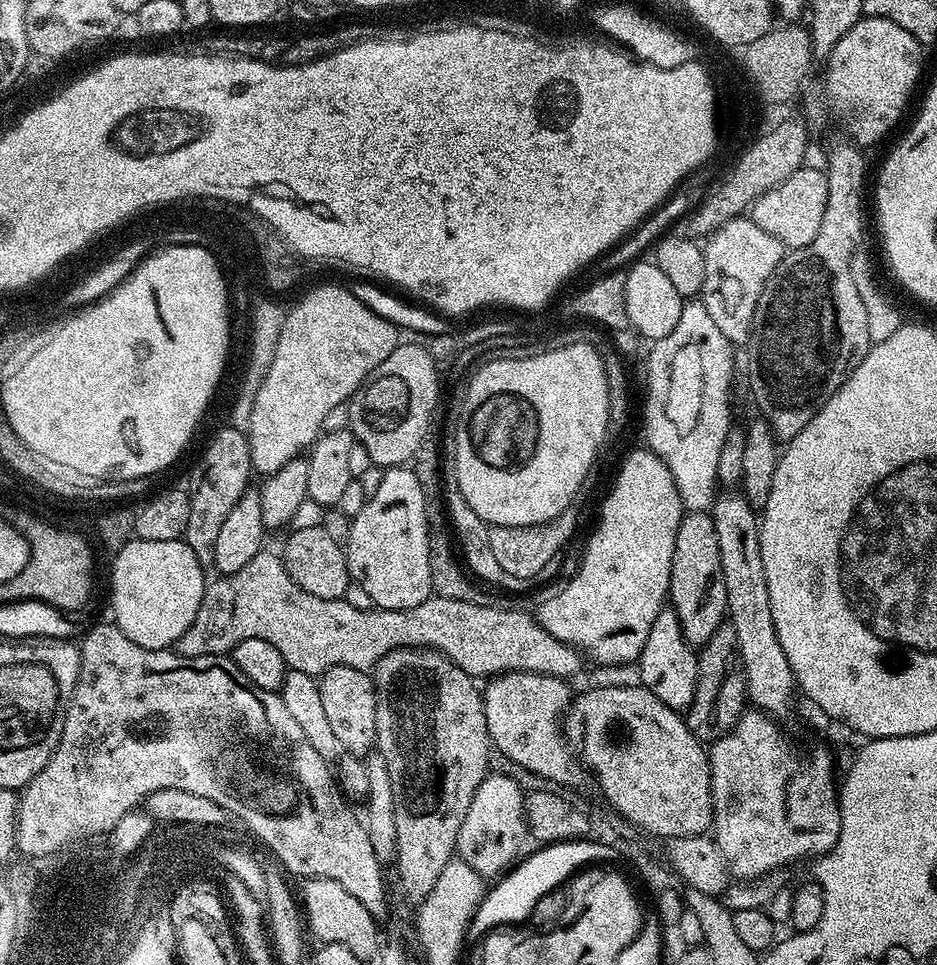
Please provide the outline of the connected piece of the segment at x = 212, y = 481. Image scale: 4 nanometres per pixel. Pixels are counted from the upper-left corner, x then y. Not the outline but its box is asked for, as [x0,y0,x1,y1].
[183,426,253,566]

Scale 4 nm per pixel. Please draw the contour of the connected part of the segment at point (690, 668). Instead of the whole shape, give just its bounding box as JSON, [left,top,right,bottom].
[638,606,698,713]

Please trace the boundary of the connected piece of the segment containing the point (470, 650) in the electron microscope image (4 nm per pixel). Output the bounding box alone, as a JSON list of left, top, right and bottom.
[174,550,581,678]

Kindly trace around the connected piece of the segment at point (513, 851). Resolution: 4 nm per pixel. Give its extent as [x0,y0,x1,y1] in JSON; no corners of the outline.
[456,774,528,878]

